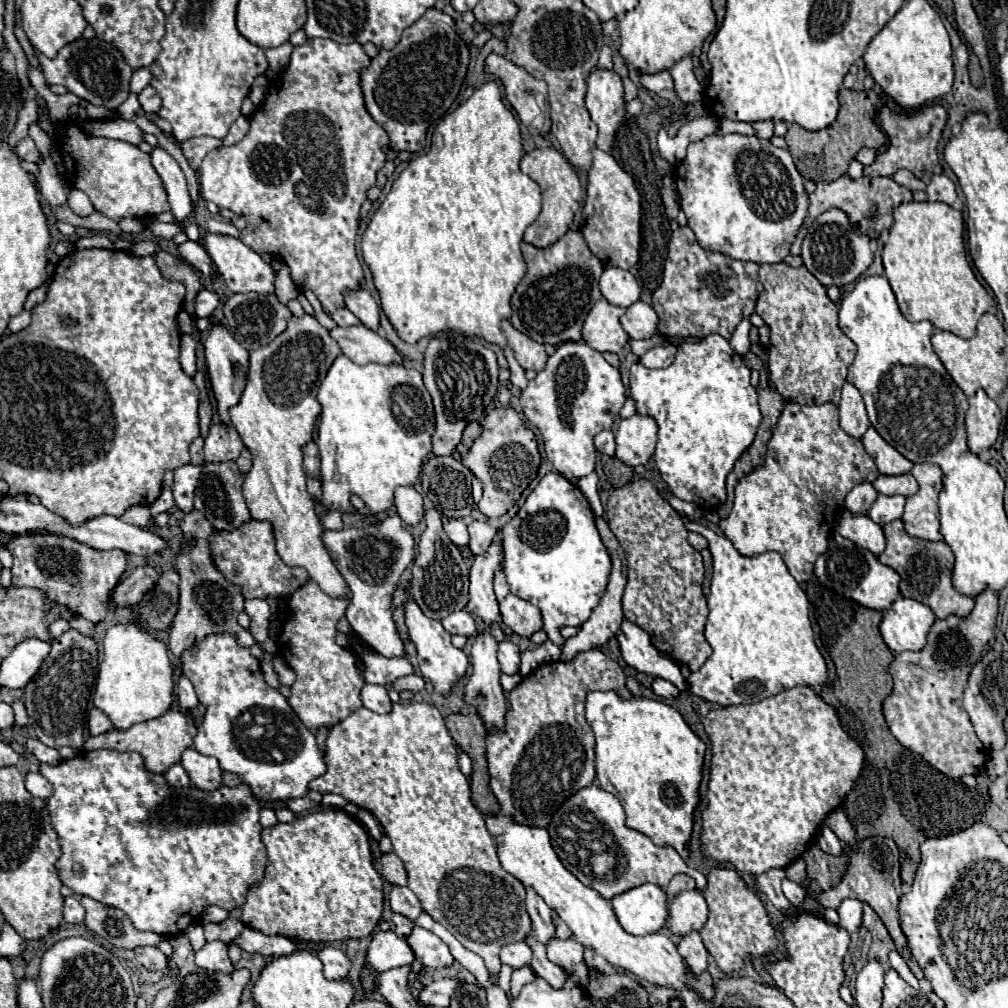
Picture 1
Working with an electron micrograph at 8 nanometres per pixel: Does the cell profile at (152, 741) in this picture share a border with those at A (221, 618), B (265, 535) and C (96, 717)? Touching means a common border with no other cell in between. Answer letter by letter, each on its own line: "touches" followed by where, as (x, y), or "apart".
A: apart
B: apart
C: touches (100, 733)

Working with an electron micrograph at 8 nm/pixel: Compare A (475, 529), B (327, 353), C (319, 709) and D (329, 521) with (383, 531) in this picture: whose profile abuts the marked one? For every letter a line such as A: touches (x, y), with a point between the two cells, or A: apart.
A: apart
B: touches (334, 565)
C: touches (347, 607)
D: touches (332, 529)

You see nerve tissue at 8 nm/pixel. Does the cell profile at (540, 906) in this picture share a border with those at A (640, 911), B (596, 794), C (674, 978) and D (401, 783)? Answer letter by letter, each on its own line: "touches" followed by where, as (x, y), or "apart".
A: apart
B: apart
C: touches (541, 898)
D: touches (527, 911)

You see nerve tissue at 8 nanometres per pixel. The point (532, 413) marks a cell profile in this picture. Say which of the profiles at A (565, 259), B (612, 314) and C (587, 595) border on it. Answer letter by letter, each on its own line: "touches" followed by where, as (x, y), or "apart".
A: touches (568, 341)
B: touches (592, 347)
C: touches (565, 477)

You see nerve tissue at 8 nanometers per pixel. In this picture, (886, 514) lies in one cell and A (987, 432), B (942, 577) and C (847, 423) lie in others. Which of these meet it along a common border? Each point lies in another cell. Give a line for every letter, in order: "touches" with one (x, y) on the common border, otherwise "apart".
A: apart
B: touches (890, 521)
C: apart

